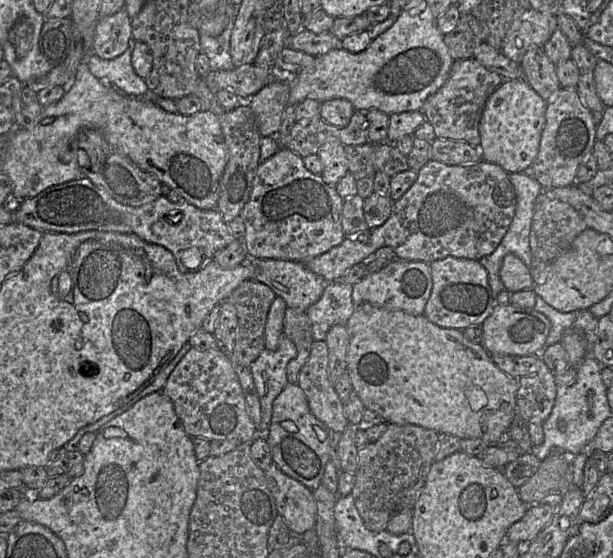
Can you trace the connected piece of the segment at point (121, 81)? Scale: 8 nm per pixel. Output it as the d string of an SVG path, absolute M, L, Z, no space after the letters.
M133 41L120 56L107 60L92 53L88 58L90 73L101 81L113 86L130 97L149 96L145 80L138 76L132 67Z

